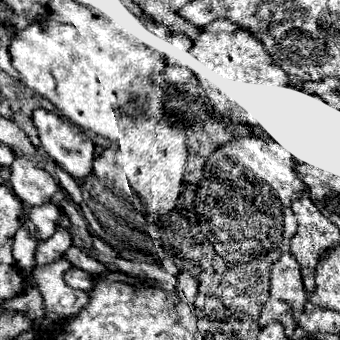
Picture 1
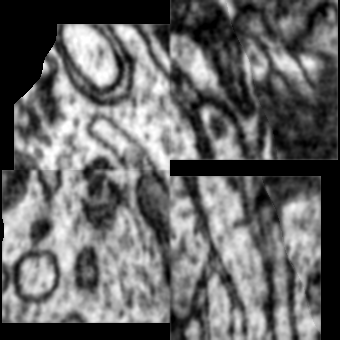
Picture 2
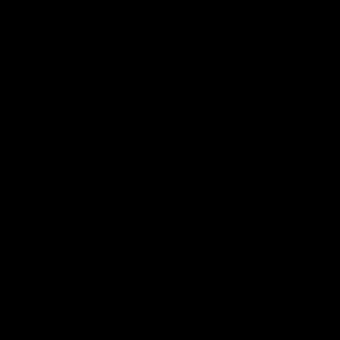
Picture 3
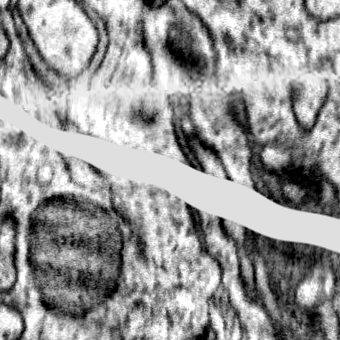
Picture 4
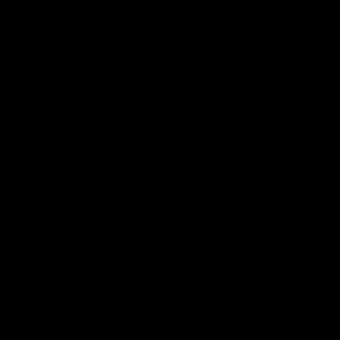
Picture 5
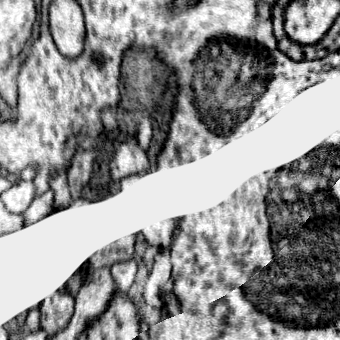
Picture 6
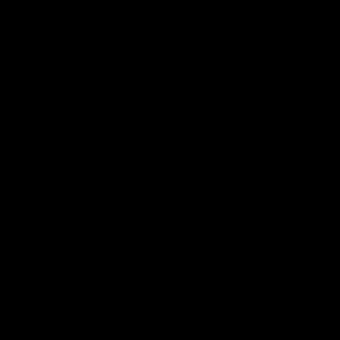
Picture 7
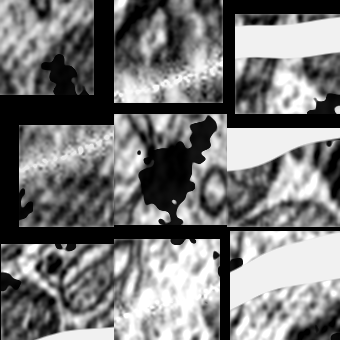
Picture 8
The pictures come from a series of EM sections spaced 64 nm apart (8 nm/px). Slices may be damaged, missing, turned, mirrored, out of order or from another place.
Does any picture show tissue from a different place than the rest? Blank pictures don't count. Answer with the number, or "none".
1

